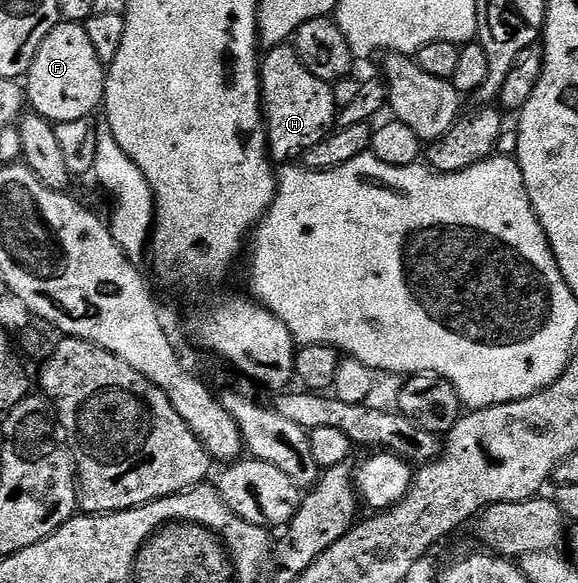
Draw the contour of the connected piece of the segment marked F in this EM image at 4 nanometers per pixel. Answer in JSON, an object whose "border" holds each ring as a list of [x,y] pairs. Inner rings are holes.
{"border":[[[62,20],[47,32],[43,44],[39,44],[39,52],[35,52],[35,60],[23,79],[23,89],[32,113],[43,116],[48,122],[83,120],[104,103],[106,73],[106,63],[95,56],[84,25]]]}

